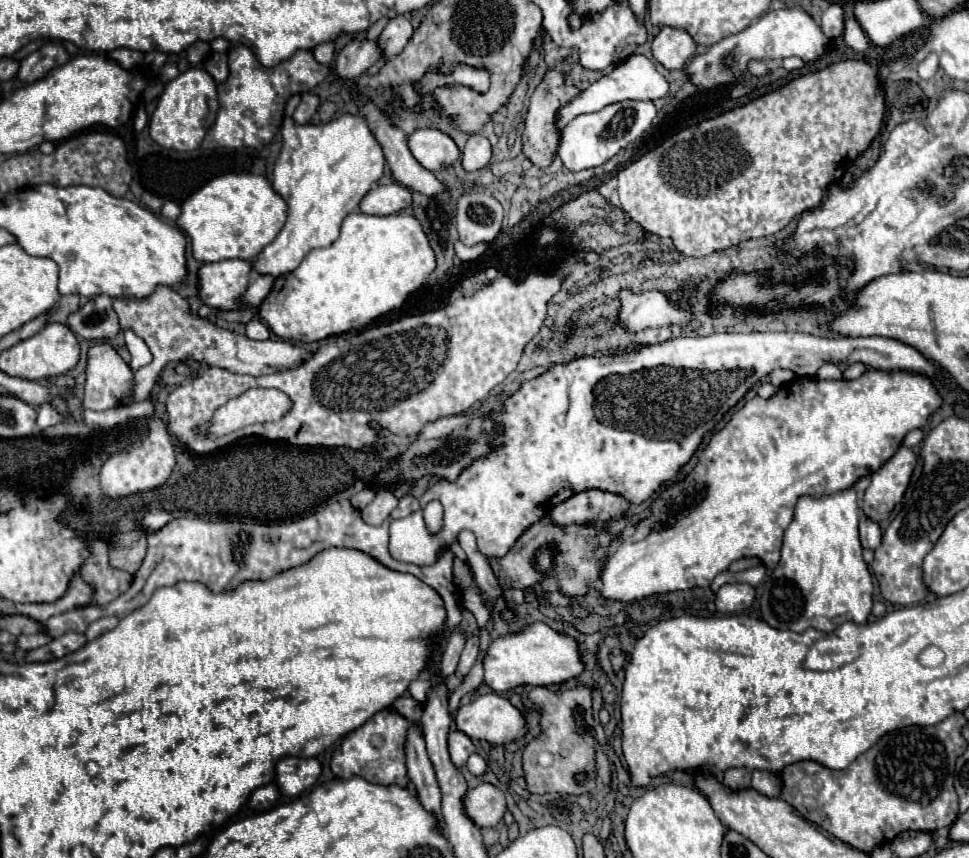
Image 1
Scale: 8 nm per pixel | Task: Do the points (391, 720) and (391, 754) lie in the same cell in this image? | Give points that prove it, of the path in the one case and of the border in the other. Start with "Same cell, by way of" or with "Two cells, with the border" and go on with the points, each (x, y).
Same cell, by way of (389, 737)

